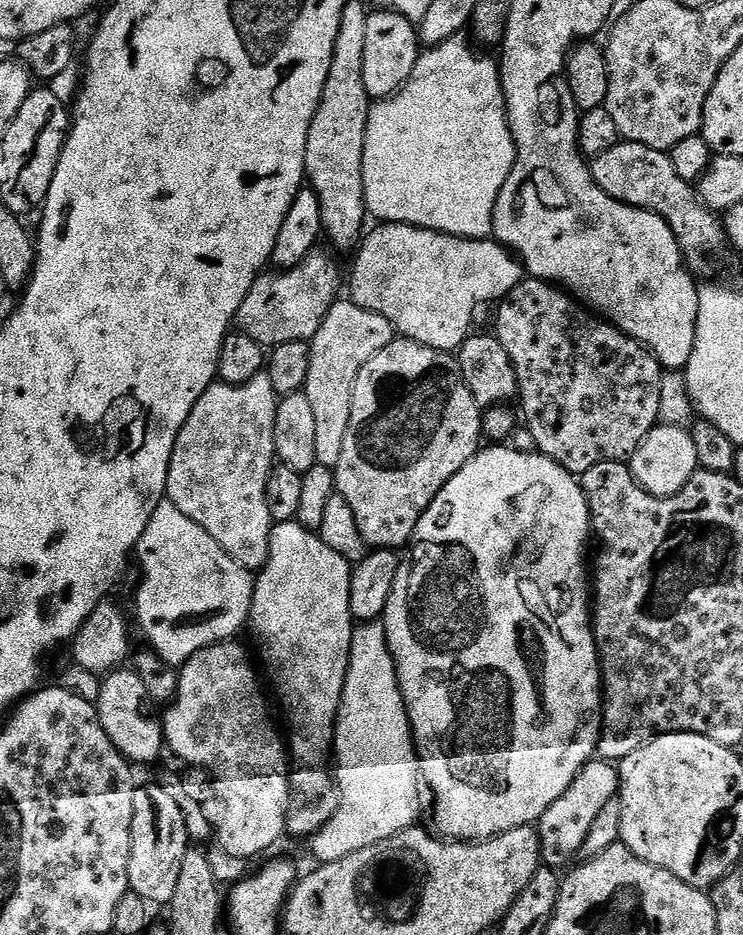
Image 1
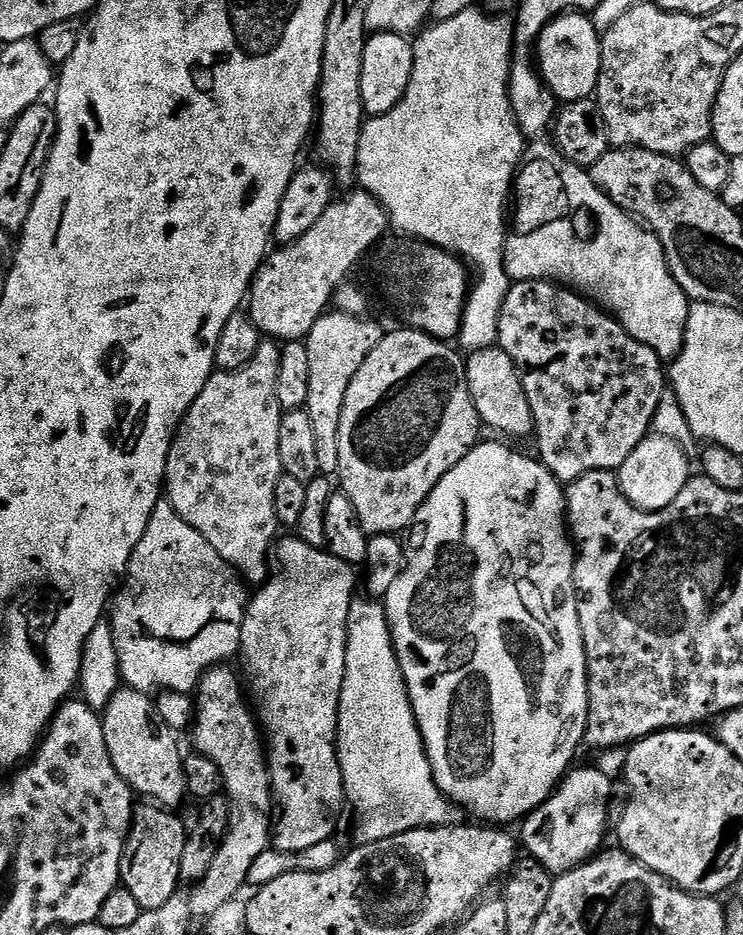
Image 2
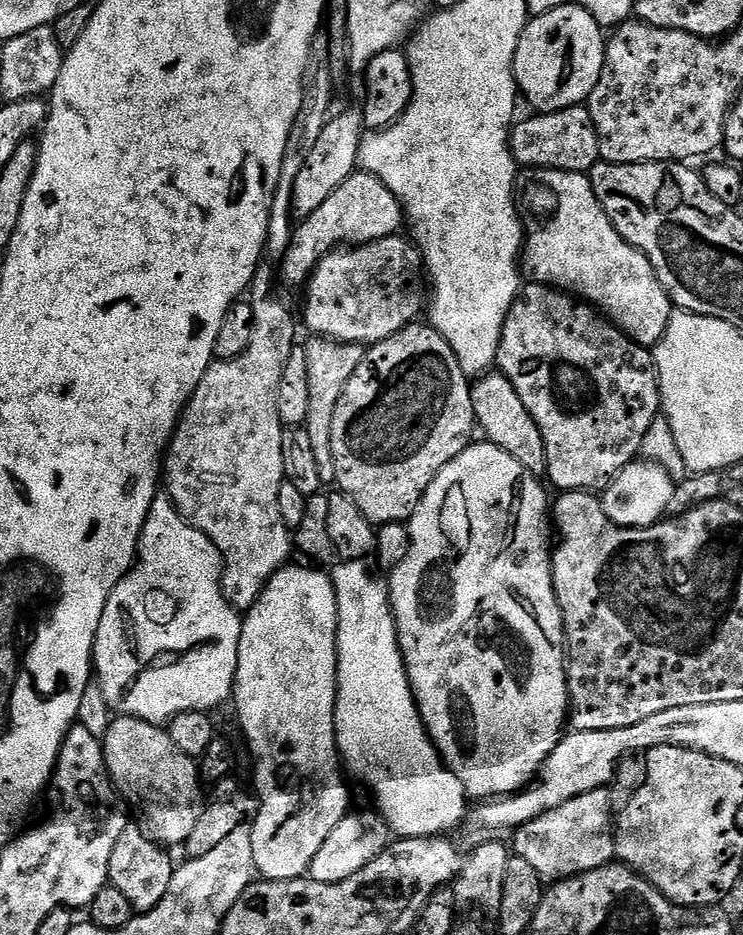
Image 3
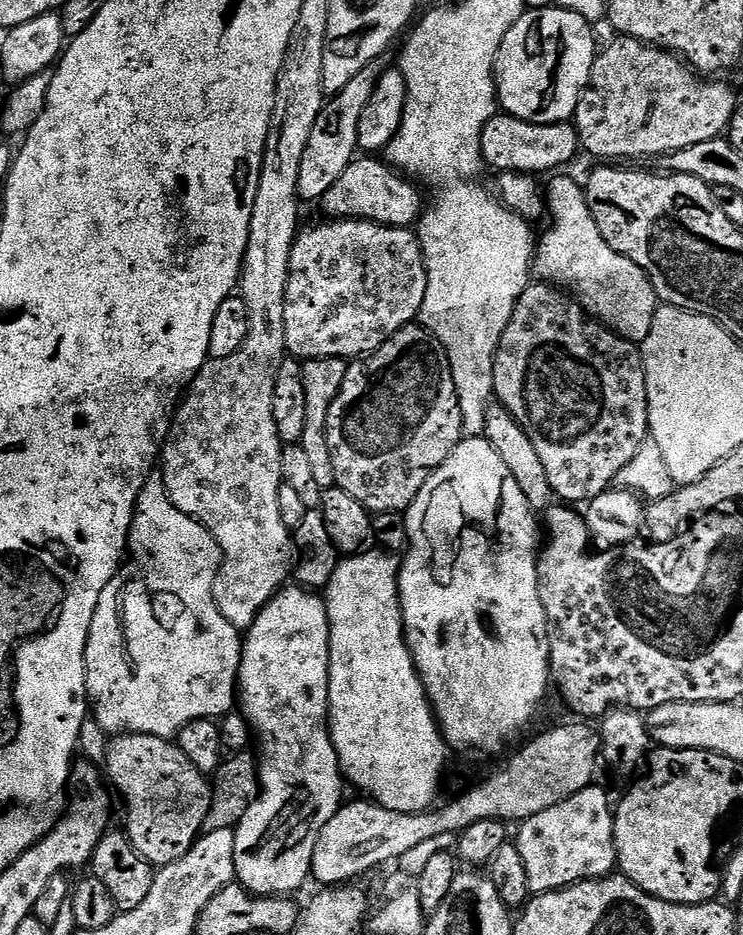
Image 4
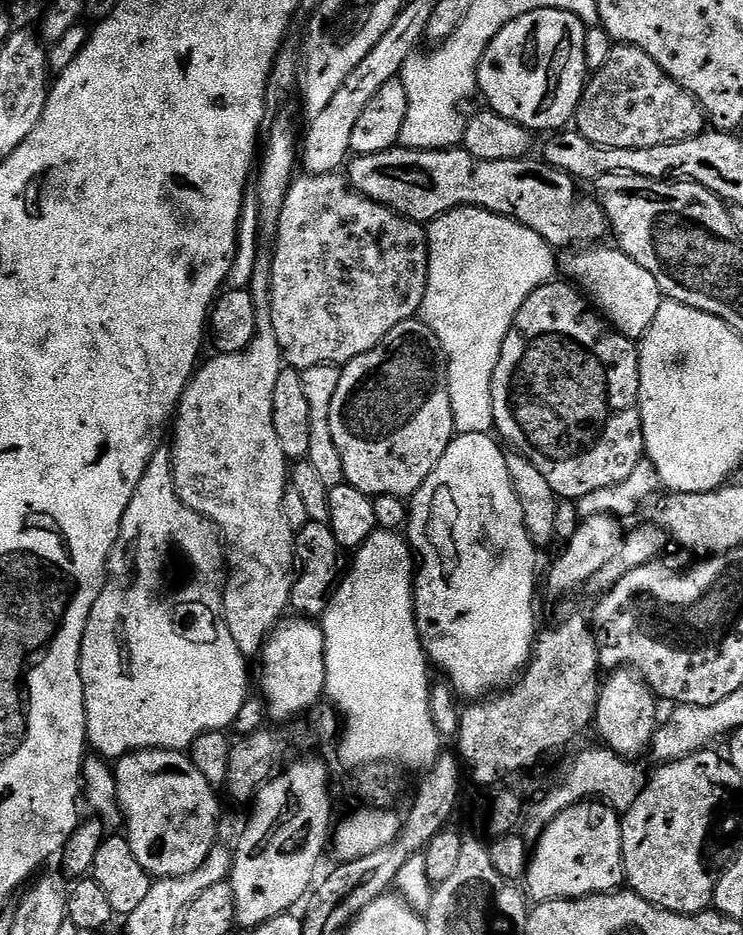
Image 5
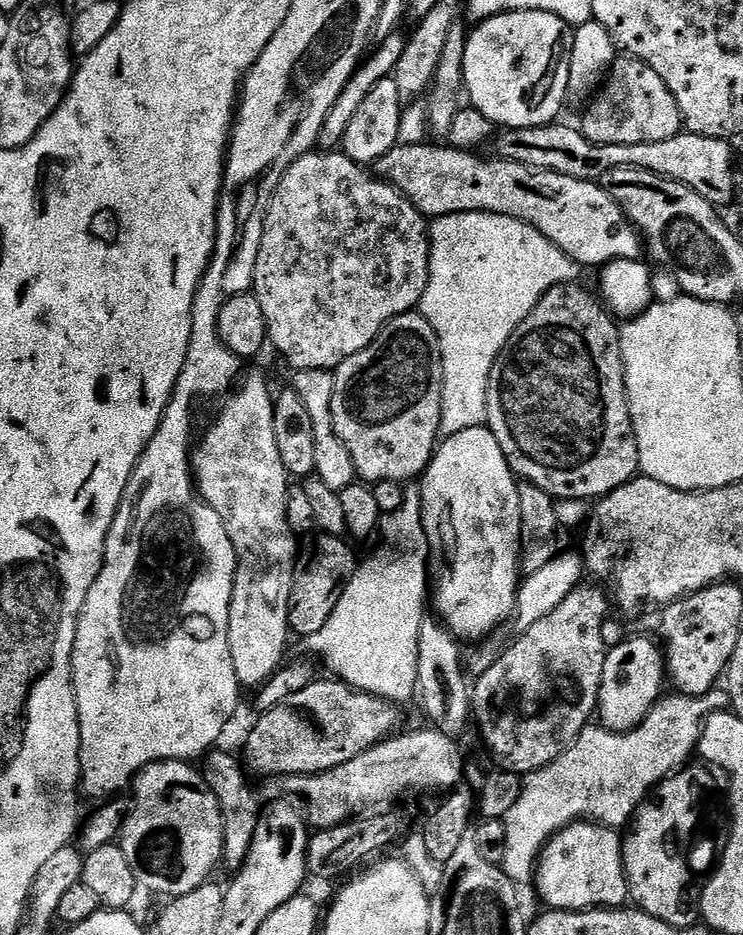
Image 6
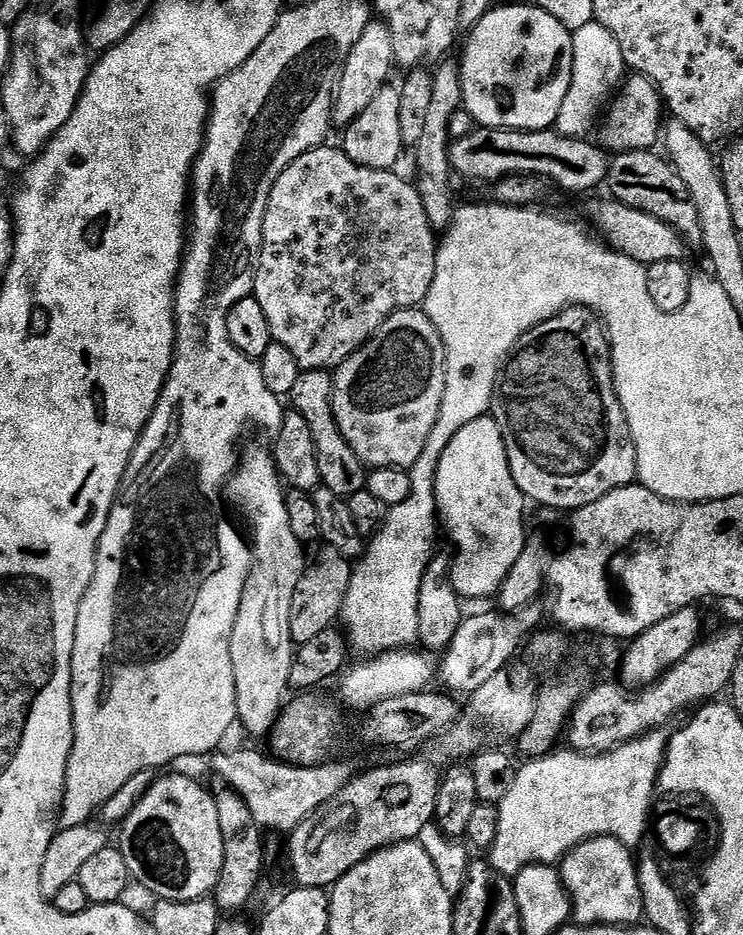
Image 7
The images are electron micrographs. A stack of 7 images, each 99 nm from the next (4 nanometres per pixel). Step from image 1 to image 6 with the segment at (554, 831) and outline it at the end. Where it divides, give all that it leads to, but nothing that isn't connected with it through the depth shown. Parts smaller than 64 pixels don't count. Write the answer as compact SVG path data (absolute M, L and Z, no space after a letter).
M595 822L568 824L556 832L544 849L534 873L536 892L549 909L586 912L589 908L623 908L629 903L628 879L624 873L624 846L617 829Z

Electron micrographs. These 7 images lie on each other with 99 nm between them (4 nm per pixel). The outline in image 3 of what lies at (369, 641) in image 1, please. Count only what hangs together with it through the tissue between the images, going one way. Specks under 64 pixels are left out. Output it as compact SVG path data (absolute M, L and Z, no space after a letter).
M345 560L343 562L337 563L330 572L332 585L336 591L336 597L338 598L338 630L336 631L336 649L338 650L338 687L336 690L336 746L340 750L340 759L346 765L346 768L349 768L349 770L352 771L353 774L356 775L357 778L360 779L361 782L364 783L370 791L372 791L372 796L374 799L376 799L377 809L375 808L375 811L378 813L380 819L388 825L389 829L391 829L391 831L395 833L397 837L407 838L410 836L441 836L443 834L451 833L451 828L454 827L455 824L463 818L463 816L465 819L465 816L469 813L470 810L470 797L468 793L464 791L462 782L458 782L458 778L454 778L452 771L450 771L448 767L445 766L443 758L440 757L440 751L436 748L436 745L432 743L432 739L428 737L428 729L425 728L424 720L422 717L420 717L420 708L416 705L416 697L412 695L412 687L408 681L408 671L404 665L404 655L402 655L400 652L400 639L396 633L396 619L392 613L392 593L390 591L389 581L385 579L385 577L383 580L382 577L375 576L375 574L372 573L371 567L373 568L373 565L369 563L368 560Z

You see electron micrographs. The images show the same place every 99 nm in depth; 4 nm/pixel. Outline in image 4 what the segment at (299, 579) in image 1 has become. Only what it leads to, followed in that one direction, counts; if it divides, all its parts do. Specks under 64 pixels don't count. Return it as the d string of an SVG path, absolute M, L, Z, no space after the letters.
M285 586L277 592L276 597L265 606L262 611L258 614L258 618L252 624L252 627L247 629L246 635L242 640L244 646L244 658L240 661L240 683L238 685L239 695L242 697L242 715L245 720L248 721L249 724L252 725L255 735L258 737L258 748L260 744L260 748L263 754L260 754L260 791L261 794L258 799L252 804L250 810L243 815L243 818L240 819L239 823L235 828L236 834L236 847L237 847L237 861L236 861L236 872L238 875L238 880L243 887L247 888L249 892L254 896L283 896L287 897L289 894L296 894L292 892L296 892L300 887L303 886L304 883L307 882L308 876L313 875L314 865L315 865L315 857L317 852L317 846L320 844L321 834L324 832L326 826L330 824L330 820L334 818L334 815L337 814L338 810L344 805L344 788L346 789L346 777L343 773L343 769L340 767L340 759L338 758L338 754L336 753L336 747L334 746L334 742L332 741L332 734L330 731L330 701L332 699L332 622L328 615L328 606L323 595L317 594L315 591L309 590L307 588L302 588L299 586Z

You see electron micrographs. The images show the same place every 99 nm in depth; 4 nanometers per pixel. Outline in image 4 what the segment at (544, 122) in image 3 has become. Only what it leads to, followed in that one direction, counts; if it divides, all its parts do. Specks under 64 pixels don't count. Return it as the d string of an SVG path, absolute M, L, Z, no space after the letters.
M508 113L496 115L483 131L483 154L485 163L498 172L525 172L541 175L554 172L572 161L581 149L579 131L573 123L540 124L514 118Z

